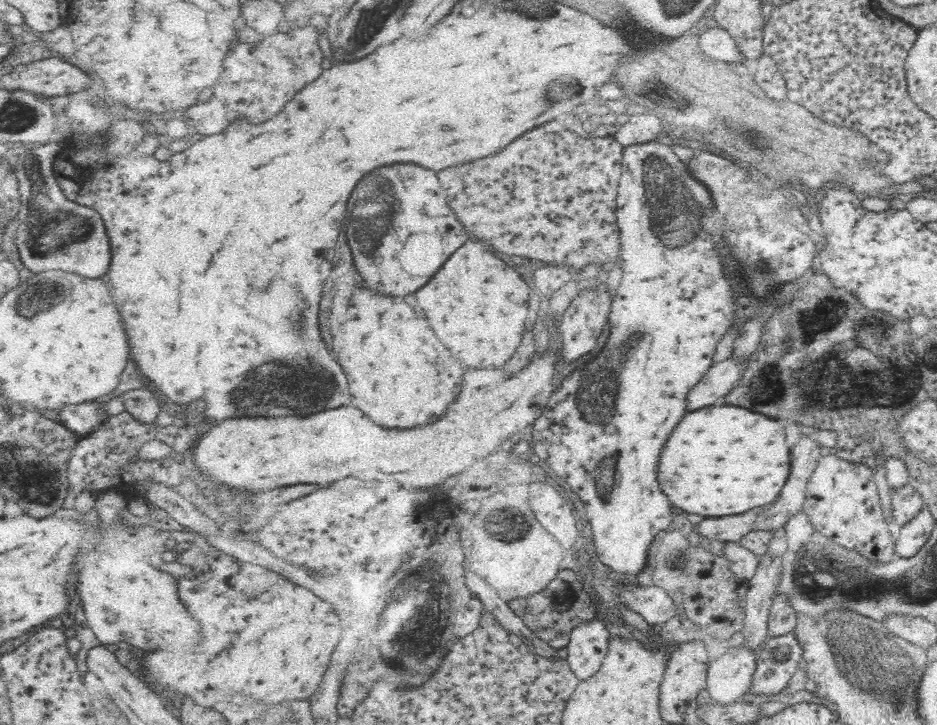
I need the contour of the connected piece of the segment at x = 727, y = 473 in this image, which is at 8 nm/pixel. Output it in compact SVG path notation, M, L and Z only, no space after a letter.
M735 400L722 407L692 410L675 426L661 448L657 460L658 485L680 512L683 521L691 526L702 525L707 517L742 514L756 509L756 506L768 504L782 494L780 490L791 471L791 460L784 442L784 430L778 422L744 410Z

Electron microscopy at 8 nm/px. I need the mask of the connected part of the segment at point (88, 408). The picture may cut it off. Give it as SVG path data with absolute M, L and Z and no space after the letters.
M100 398L96 401L84 402L64 408L60 412L57 421L63 424L70 431L74 431L78 436L85 436L94 430L110 429L110 413L104 409L105 399Z

